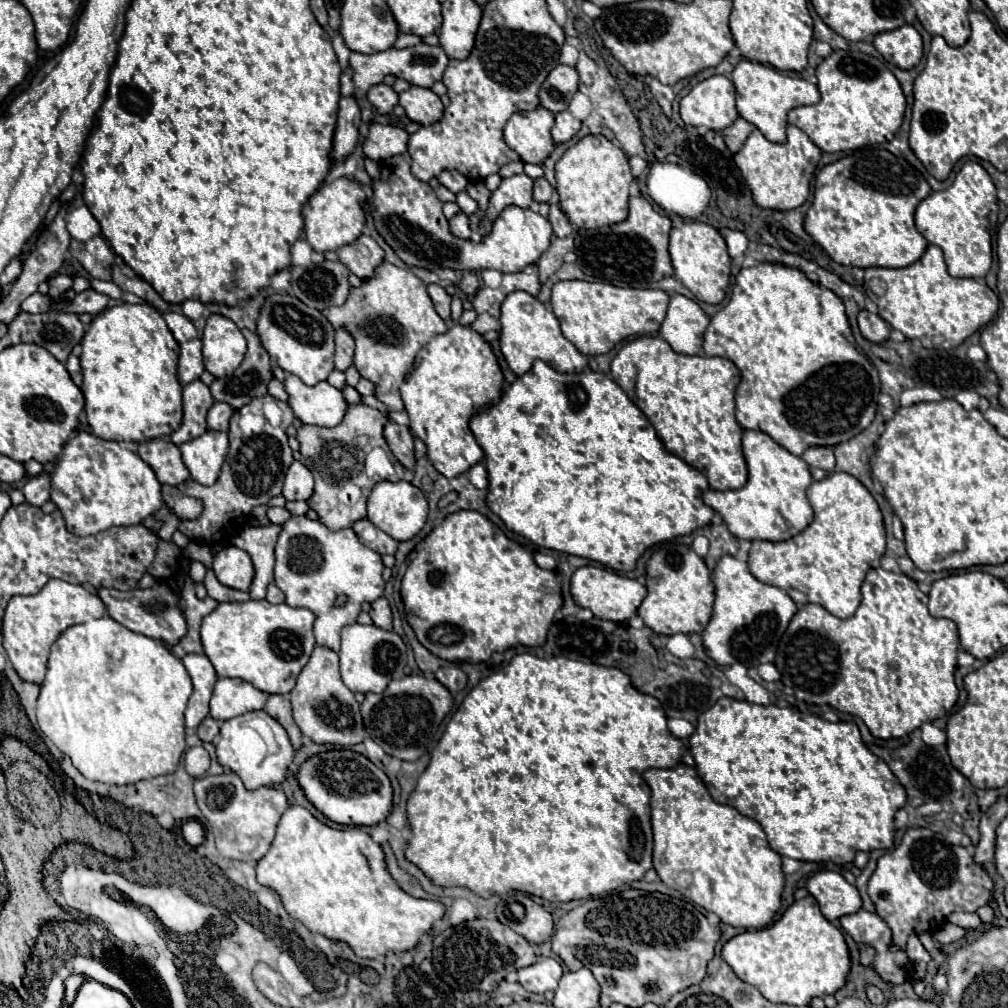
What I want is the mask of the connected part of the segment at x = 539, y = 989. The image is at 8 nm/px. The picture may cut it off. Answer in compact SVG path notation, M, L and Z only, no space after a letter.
M539 957L535 965L529 965L527 969L519 969L519 983L533 993L545 993L545 991L555 991L557 983L563 975L561 965L551 959L551 957Z

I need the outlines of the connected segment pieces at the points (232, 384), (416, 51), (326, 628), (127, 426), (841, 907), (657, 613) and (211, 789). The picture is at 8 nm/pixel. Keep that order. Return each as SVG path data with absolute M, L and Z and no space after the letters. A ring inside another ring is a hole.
M243 329L243 335L247 339L249 349L243 363L233 373L233 381L231 377L225 377L225 379L215 379L209 385L215 401L229 403L237 411L249 401L257 397L265 397L267 381L271 381L273 377L271 359L267 357L267 351L263 349L263 345L259 345L259 337L255 337L255 333L249 329Z
M419 43L415 47L407 47L407 49L387 49L387 51L381 51L381 53L373 53L373 55L363 55L363 53L351 53L351 69L353 69L353 81L355 81L355 97L357 99L363 99L367 89L371 85L377 85L377 83L383 83L383 79L387 75L395 75L397 79L405 79L409 81L411 85L419 85L419 87L431 87L435 81L441 81L443 77L443 71L449 63L449 57L445 55L443 47L437 45L437 47L431 47L427 43Z
M291 517L279 533L275 547L275 585L285 593L289 607L305 607L315 613L315 639L331 651L339 651L339 631L345 625L353 625L361 613L365 601L375 601L383 595L385 581L381 579L383 561L373 549L367 549L351 527L331 531L319 519ZM337 597L345 597L343 605L337 605Z
M121 303L95 315L81 341L85 415L91 431L109 441L143 443L171 435L183 421L177 379L179 343L161 313L145 303Z
M819 871L809 877L807 889L817 899L821 913L829 921L857 913L861 909L861 897L857 887L847 883L841 873Z
M677 541L663 543L647 563L647 591L649 595L639 605L639 617L649 629L671 637L675 633L701 633L711 621L711 605L715 601L715 585L711 585L711 571L705 561L689 547Z
M235 773L199 779L195 783L195 797L203 817L211 825L219 853L237 861L259 861L265 857L271 841L275 839L275 825L289 809L289 801L279 787L259 787L255 791L247 791Z

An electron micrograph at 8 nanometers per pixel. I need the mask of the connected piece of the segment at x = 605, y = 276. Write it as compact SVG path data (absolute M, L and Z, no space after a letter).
M631 197L629 199L629 217L617 225L601 227L601 229L579 229L575 237L575 255L577 265L585 275L597 277L605 283L617 287L649 287L649 283L661 281L663 277L673 275L673 265L669 257L669 231L671 219L657 213L645 197Z

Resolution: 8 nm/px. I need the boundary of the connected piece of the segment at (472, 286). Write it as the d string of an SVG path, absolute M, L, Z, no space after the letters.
M465 273L465 275L461 277L459 289L461 289L463 293L473 295L473 293L477 291L477 287L479 287L479 279L477 279L477 275L475 275L475 273Z

